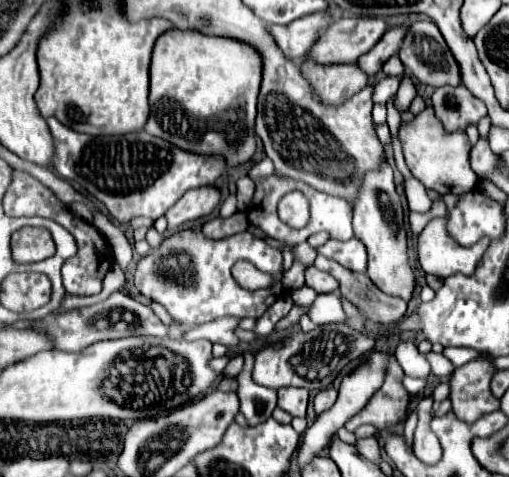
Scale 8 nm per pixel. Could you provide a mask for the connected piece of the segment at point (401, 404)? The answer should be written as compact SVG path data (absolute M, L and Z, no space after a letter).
M392 356L382 390L374 394L374 398L366 404L366 410L362 410L362 414L356 414L350 422L346 422L346 430L354 432L362 424L374 424L378 430L382 430L400 422L406 416L406 406L410 402L410 396L402 386L402 376L404 372Z

